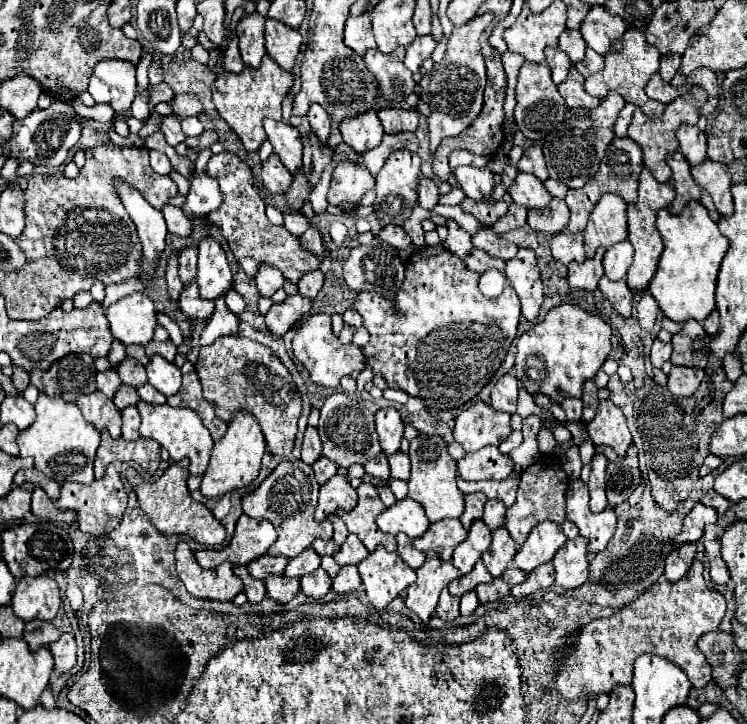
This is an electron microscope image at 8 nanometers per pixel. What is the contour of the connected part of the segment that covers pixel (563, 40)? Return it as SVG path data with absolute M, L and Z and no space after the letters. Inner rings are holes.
M565 30L561 36L559 36L559 48L569 56L569 60L575 64L579 62L583 56L585 56L585 40L581 38L579 30Z

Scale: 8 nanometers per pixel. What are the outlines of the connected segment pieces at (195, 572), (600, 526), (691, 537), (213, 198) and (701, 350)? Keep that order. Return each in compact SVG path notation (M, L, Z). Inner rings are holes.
M179 542L175 548L177 574L191 596L209 600L233 600L237 592L243 590L241 578L233 574L231 564L219 564L211 570L201 570L193 550L187 542Z
M571 480L567 490L567 518L579 528L579 534L589 540L589 552L601 552L615 534L617 514L609 506L599 514L589 510L589 492L581 480Z
M697 502L693 506L693 510L685 516L683 520L683 530L679 532L675 546L683 544L683 542L697 542L703 536L703 526L707 522L715 522L717 520L717 512L713 512L713 508Z
M201 150L195 162L195 172L191 176L191 190L183 204L183 212L187 216L191 214L207 216L209 212L217 210L223 204L217 180L207 176L207 162L209 162L209 150Z
M687 320L681 332L673 334L673 354L671 362L677 366L691 366L691 368L705 368L709 358L709 342L711 336L703 330L703 326L695 320Z

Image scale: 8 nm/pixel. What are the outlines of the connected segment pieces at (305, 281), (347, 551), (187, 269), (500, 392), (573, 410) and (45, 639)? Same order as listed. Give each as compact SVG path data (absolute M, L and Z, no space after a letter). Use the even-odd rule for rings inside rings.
M315 270L315 272L305 272L305 276L301 276L299 280L299 294L307 296L307 298L315 298L317 292L323 288L323 272Z
M349 534L347 540L341 544L341 548L337 550L337 554L333 554L335 562L339 566L347 566L347 564L359 564L363 558L369 556L369 550L361 544L361 540L357 540L357 536Z
M185 246L179 252L179 278L183 284L195 280L197 272L197 246Z
M511 372L501 376L491 390L491 406L495 410L513 414L517 410L517 390L519 390L519 382Z
M567 396L567 400L561 402L561 408L565 410L569 422L577 422L577 420L581 420L581 410L583 410L583 402L581 402L581 398L571 398L571 396Z
M29 620L29 622L25 624L25 634L23 634L23 638L27 640L29 648L35 652L37 648L55 642L55 640L59 638L59 630L57 630L51 622Z

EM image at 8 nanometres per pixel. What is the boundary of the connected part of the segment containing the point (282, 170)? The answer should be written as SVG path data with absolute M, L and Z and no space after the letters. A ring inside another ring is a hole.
M271 154L271 156L263 162L261 178L263 178L263 184L265 184L267 190L277 192L277 194L283 194L283 192L289 188L291 172L281 164L281 160L279 160L275 154Z

